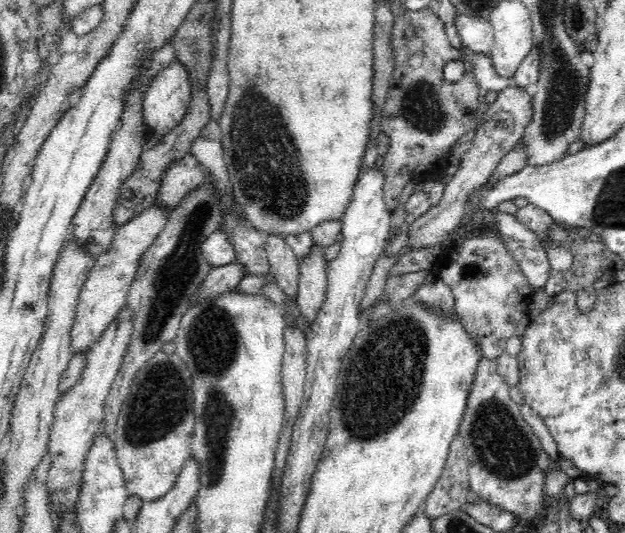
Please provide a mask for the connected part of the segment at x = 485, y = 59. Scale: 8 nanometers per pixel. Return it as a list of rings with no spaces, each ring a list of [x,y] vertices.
[[[465,47],[460,49],[460,51],[462,51],[461,55],[465,56],[467,60],[466,63],[474,72],[477,84],[481,89],[485,89],[487,92],[497,92],[499,94],[503,89],[514,85],[512,80],[500,77],[495,72],[490,55],[477,54]]]

